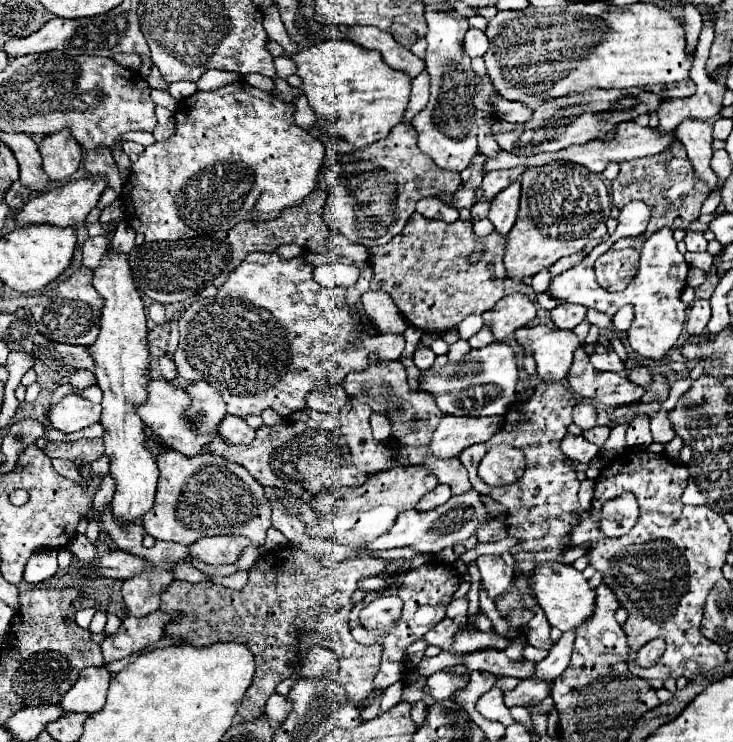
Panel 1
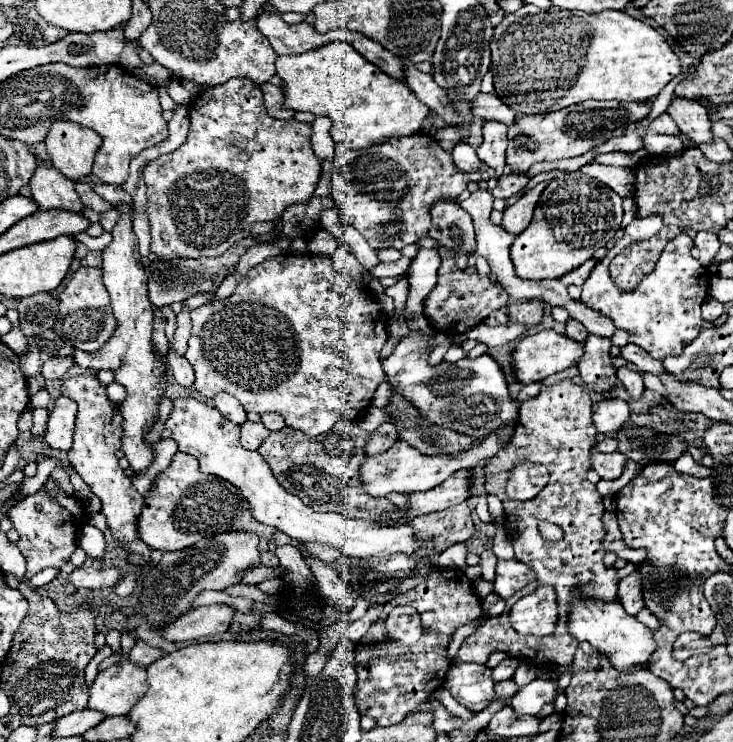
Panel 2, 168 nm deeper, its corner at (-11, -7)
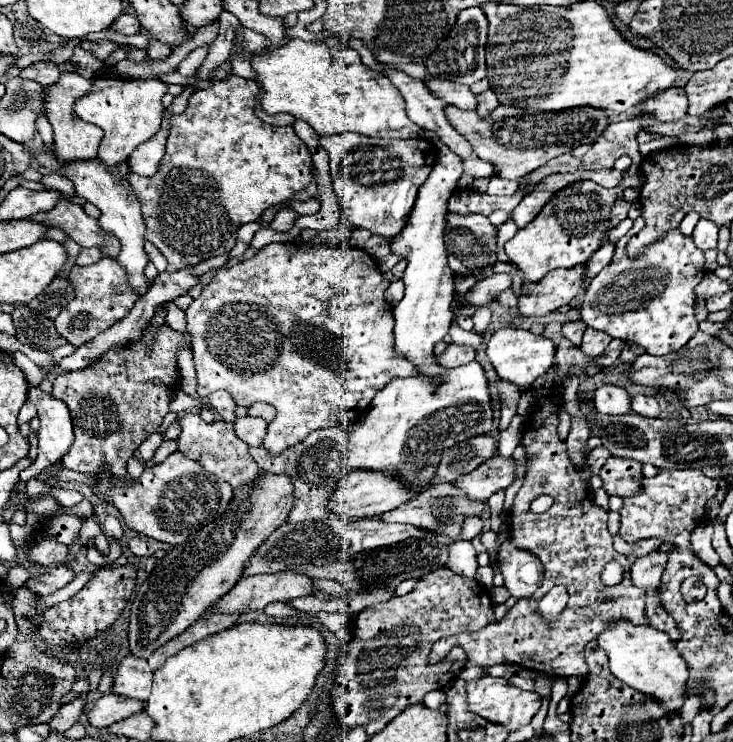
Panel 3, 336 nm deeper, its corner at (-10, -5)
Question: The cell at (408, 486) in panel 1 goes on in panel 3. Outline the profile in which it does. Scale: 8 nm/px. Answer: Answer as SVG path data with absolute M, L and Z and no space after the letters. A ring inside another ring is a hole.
M495 456L483 462L477 470L457 478L455 486L461 488L471 500L487 500L491 494L505 490L515 478L515 460Z

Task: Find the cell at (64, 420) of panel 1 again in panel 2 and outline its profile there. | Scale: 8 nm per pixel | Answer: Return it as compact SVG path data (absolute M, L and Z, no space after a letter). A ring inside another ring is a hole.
M58 396L54 400L54 406L50 410L48 418L48 430L46 430L46 442L52 448L68 450L72 446L74 436L74 422L76 422L76 402L72 402L66 396Z

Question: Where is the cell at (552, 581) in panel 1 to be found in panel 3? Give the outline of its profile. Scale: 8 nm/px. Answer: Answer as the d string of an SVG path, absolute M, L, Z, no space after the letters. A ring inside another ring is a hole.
M619 620L613 624L613 628L607 628L603 634L599 634L599 648L609 654L609 668L621 682L659 700L667 716L681 712L687 696L689 668L665 632L651 626L633 626L627 620Z

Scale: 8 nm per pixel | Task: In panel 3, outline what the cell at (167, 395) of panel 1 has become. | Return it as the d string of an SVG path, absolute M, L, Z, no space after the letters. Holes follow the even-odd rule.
M183 414L179 418L181 422L181 436L177 440L179 444L179 452L183 452L187 458L197 460L199 464L203 464L205 470L209 470L211 474L227 480L233 488L241 488L243 484L251 484L259 478L259 466L255 464L255 460L249 454L249 446L243 444L235 432L233 432L233 424L227 424L223 420L207 424L199 414Z

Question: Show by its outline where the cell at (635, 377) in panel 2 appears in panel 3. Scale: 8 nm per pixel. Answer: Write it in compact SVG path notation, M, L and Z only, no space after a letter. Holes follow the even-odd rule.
M645 394L633 396L631 410L639 416L645 416L645 418L659 418L659 414L661 414L659 402L653 396L645 396Z

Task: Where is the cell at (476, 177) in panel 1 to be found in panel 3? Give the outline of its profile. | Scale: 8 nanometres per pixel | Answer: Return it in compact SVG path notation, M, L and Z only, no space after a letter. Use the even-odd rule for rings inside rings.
M487 88L487 90L481 92L481 94L477 94L477 100L479 100L479 104L477 104L479 116L487 116L491 110L495 110L495 108L499 106L497 96L495 96L495 92L493 92L491 88Z

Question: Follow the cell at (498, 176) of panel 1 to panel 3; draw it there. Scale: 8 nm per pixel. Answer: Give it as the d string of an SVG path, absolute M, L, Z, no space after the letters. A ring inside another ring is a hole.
M493 176L487 188L487 194L491 196L511 196L515 194L519 188L519 182L511 182L511 180L503 180L499 176Z

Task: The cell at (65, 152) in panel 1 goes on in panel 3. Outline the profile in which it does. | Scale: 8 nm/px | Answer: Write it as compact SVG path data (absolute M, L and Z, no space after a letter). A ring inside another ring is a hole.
M61 74L61 78L57 80L57 84L49 86L43 92L43 104L45 104L45 114L53 126L55 132L55 154L61 160L91 160L97 156L97 148L99 142L103 138L103 130L99 126L93 126L89 122L83 122L75 112L73 112L73 104L75 100L83 98L89 90L93 88L93 80L87 80L79 74Z

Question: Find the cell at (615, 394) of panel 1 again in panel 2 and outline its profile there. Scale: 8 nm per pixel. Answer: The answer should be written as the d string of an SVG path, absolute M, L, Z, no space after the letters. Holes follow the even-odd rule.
M588 336L584 342L584 356L578 362L578 370L584 386L598 394L608 392L618 382L614 376L614 366L610 362L608 346L610 346L608 338Z

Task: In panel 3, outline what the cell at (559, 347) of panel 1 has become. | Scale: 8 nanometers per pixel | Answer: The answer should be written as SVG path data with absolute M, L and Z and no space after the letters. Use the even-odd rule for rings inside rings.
M501 328L491 336L487 344L487 356L503 380L509 380L517 386L527 386L527 384L533 384L541 374L545 374L553 364L555 344L545 336L531 334L529 330Z

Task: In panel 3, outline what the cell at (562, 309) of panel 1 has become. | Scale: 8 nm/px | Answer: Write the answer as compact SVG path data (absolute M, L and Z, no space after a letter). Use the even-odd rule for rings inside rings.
M577 320L577 322L565 322L563 328L561 328L561 334L563 334L567 340L571 340L575 346L579 346L585 328L587 328L587 324L583 324L583 320Z

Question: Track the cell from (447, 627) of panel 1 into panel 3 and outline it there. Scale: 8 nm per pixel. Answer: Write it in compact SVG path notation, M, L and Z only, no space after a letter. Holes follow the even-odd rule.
M557 396L545 398L539 402L537 410L529 416L529 426L523 434L523 446L527 452L527 474L523 486L515 498L511 508L511 540L519 548L527 548L533 552L545 566L545 578L541 588L531 596L519 600L509 614L485 626L477 632L464 632L451 636L450 640L442 638L431 649L428 662L435 664L444 659L451 648L460 646L467 652L471 662L481 666L493 664L519 664L519 666L533 666L535 672L549 674L549 676L587 676L589 668L585 664L583 648L589 640L597 638L607 624L617 620L627 620L635 626L647 624L645 620L645 592L643 588L635 588L629 576L629 560L627 556L615 552L611 534L607 530L607 512L591 502L589 494L589 478L591 472L585 466L579 472L569 456L565 442L557 436ZM539 494L553 496L553 506L545 514L531 514L529 506L533 498ZM617 560L625 566L625 580L617 586L603 586L599 574L607 562ZM561 584L569 592L569 604L565 606L565 614L557 616L555 620L543 620L537 602L555 586Z

